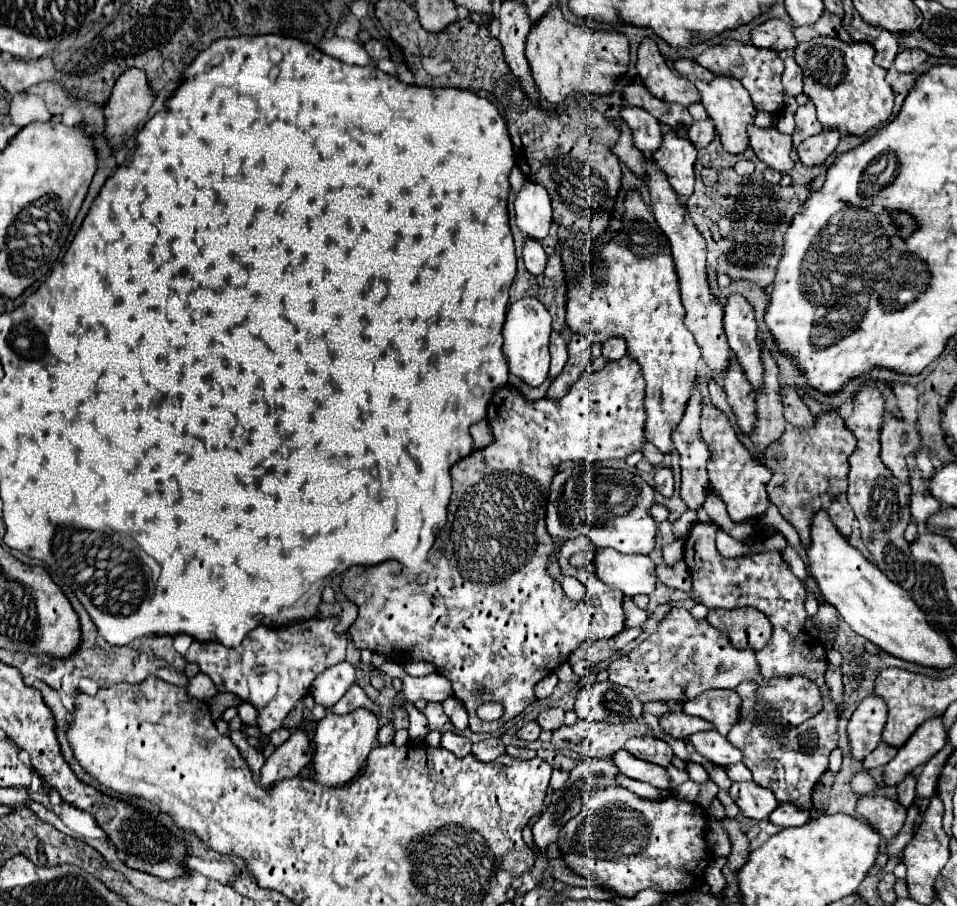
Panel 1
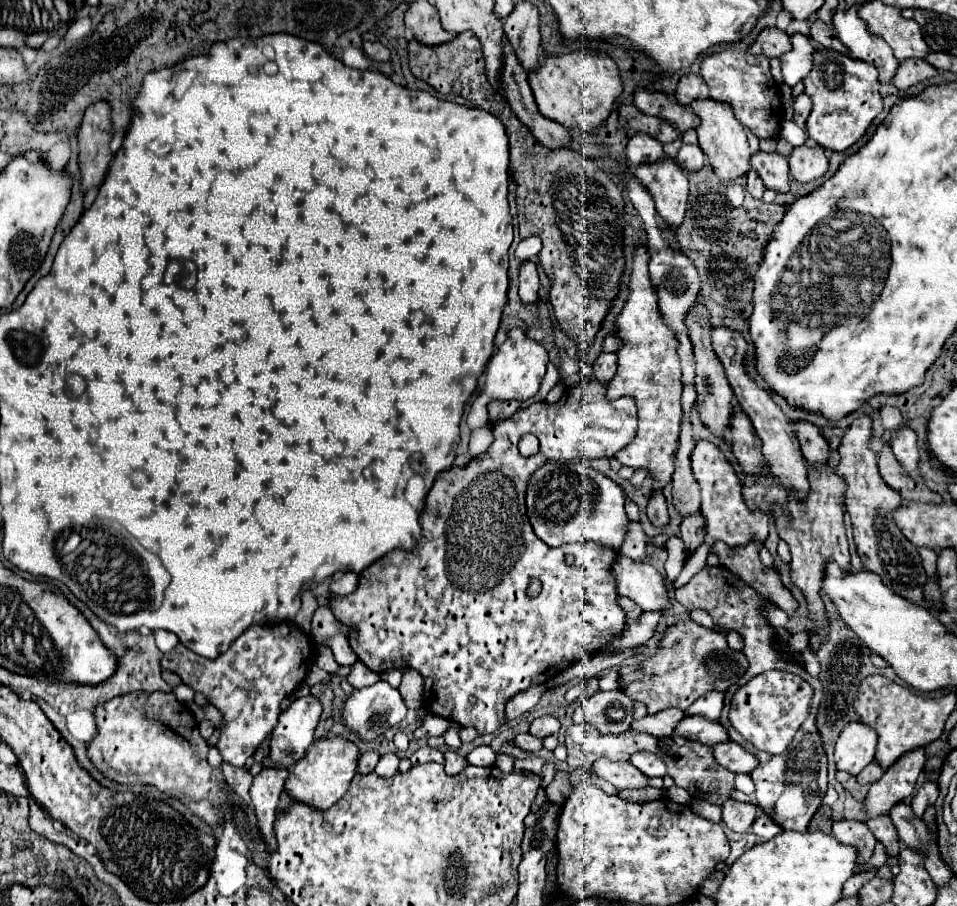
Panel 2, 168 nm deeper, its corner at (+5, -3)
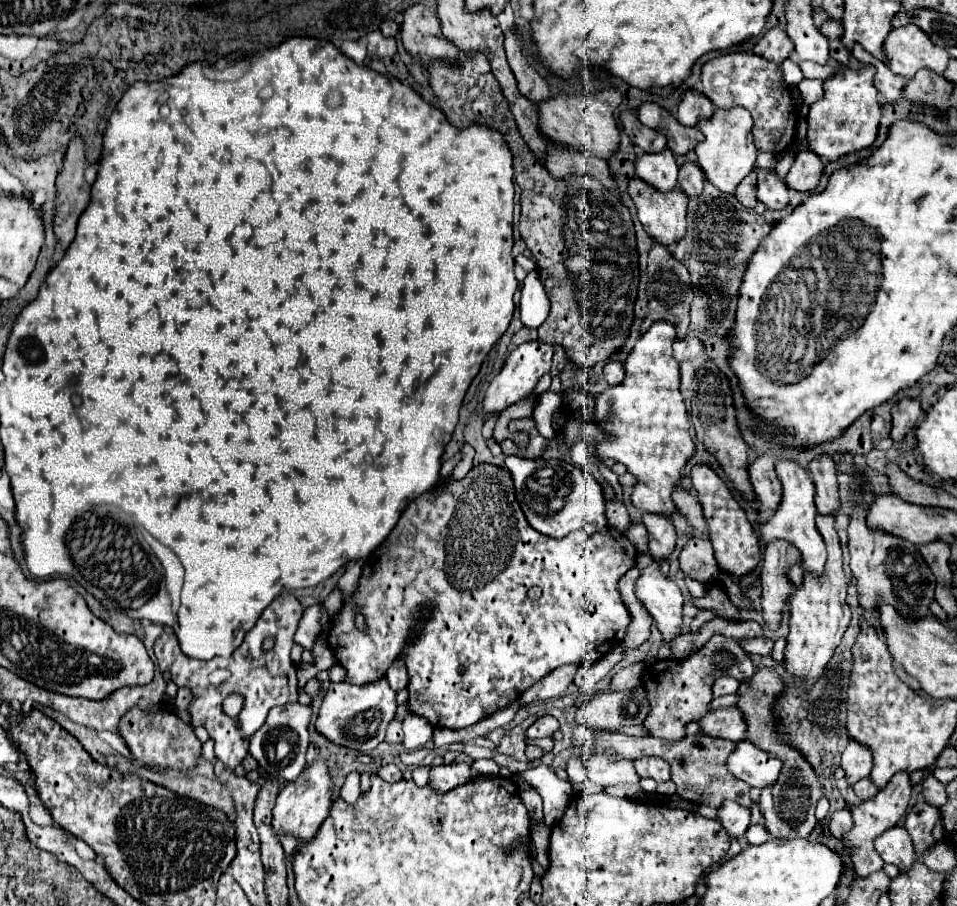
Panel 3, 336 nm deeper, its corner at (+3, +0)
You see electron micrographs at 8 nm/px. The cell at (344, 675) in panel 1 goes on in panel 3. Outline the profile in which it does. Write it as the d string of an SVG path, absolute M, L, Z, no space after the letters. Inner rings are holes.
M294 701L290 705L270 709L262 729L258 729L254 737L250 737L250 755L260 763L262 771L266 771L272 777L280 777L284 781L298 779L298 775L306 767L306 751L310 745L310 733L308 733L310 721L312 721L312 705L300 705L298 701ZM278 741L280 743L288 741L286 749L284 743L282 747L278 747Z

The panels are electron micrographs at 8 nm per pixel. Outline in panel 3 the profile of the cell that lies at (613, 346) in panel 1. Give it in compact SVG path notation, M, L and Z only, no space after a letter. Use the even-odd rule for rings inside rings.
M608 361L604 365L604 379L608 385L618 385L624 379L624 365L620 361Z

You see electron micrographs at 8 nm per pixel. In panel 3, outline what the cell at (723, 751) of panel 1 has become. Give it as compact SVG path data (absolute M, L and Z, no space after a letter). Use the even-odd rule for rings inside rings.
M740 741L734 753L730 753L726 765L738 779L746 781L750 787L762 789L778 779L782 763L750 741Z

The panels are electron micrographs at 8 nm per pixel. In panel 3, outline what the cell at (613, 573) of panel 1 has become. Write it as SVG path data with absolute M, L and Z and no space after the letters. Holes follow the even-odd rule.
M650 563L642 569L636 581L636 597L654 617L658 629L664 635L664 643L660 647L658 657L668 659L672 653L668 643L680 633L682 627L682 593L676 583L662 575L658 563Z

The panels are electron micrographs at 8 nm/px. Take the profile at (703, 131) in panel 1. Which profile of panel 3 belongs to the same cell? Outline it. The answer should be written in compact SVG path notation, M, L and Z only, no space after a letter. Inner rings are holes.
M686 161L682 167L680 167L680 175L678 175L678 187L694 197L702 191L704 187L704 173L702 169L698 169L698 165L694 161Z

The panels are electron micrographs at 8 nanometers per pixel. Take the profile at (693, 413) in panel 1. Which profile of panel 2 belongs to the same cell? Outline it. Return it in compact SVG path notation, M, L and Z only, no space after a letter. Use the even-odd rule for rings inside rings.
M702 514L682 518L680 538L684 542L686 556L692 556L696 552L696 548L704 542L704 536L706 536L706 528L704 528L704 516Z

